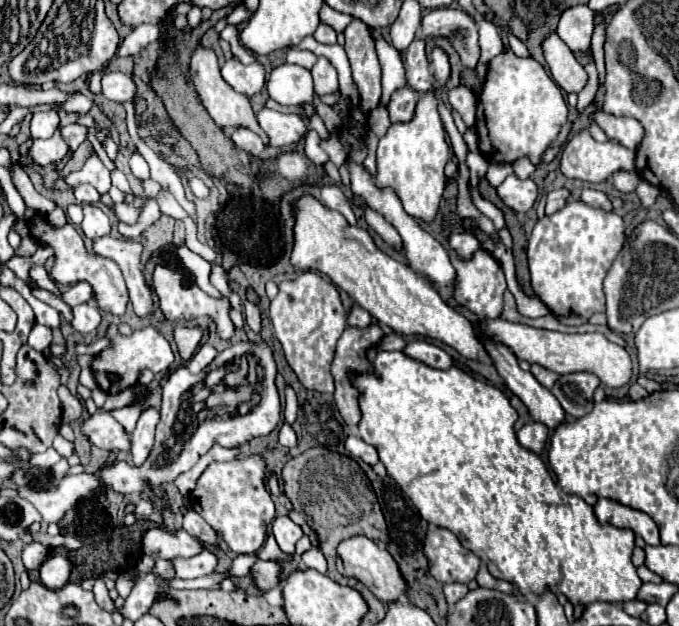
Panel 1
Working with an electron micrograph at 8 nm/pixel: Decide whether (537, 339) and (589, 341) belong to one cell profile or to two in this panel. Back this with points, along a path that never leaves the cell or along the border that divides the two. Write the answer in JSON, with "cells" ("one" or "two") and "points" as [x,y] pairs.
{"cells":"one","points":[[561,341]]}

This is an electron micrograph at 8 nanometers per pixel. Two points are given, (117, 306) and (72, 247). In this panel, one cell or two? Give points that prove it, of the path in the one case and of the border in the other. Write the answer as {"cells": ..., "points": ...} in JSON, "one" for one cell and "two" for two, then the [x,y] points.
{"cells":"one","points":[[101,286]]}

